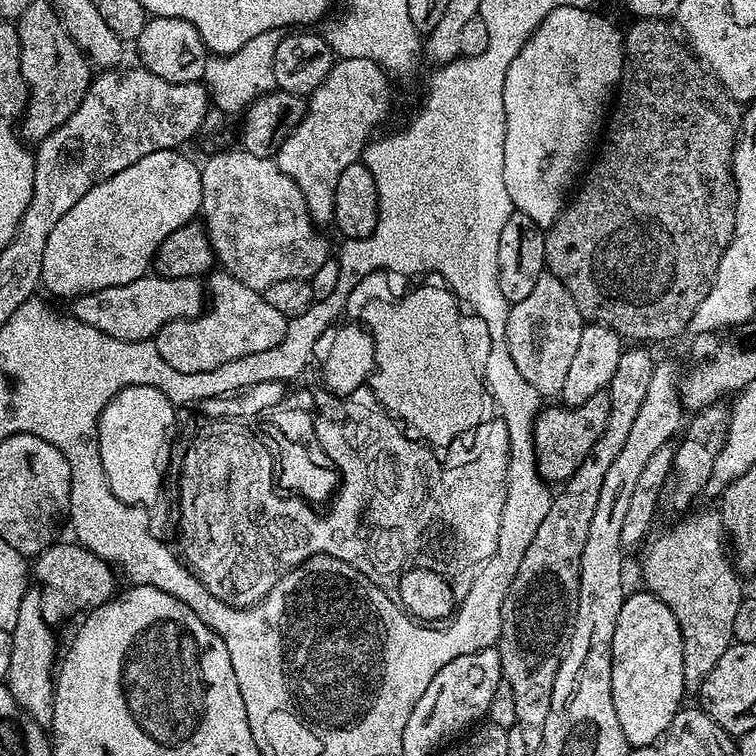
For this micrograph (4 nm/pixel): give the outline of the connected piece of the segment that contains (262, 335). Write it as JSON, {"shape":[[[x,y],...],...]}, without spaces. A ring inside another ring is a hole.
{"shape":[[[213,271],[207,277],[206,292],[210,303],[199,316],[175,320],[158,330],[154,343],[166,366],[174,366],[174,370],[191,376],[212,374],[227,368],[230,362],[262,354],[262,350],[270,350],[286,338],[289,317],[274,310],[262,292],[250,290],[250,286],[238,282],[228,272]]]}

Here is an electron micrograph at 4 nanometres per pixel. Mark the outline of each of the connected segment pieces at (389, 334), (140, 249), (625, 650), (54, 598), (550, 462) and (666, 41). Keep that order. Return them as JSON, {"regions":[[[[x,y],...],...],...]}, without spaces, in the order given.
{"regions":[[[[416,286],[410,289],[411,291],[398,300],[378,300],[379,298],[371,299],[365,305],[363,311],[360,313],[361,321],[365,324],[369,334],[373,340],[373,348],[375,352],[375,370],[368,380],[368,386],[371,387],[377,400],[375,400],[385,411],[397,417],[399,421],[408,426],[415,426],[421,431],[423,437],[428,437],[434,448],[444,450],[446,443],[450,438],[454,438],[458,432],[469,428],[472,432],[476,430],[476,422],[489,416],[488,402],[492,396],[488,392],[488,388],[480,388],[476,376],[464,366],[464,348],[462,348],[462,338],[460,338],[460,328],[458,328],[458,316],[456,316],[456,308],[452,302],[451,289],[440,290],[421,290]]],[[[167,148],[158,150],[154,154],[146,154],[146,158],[138,158],[138,162],[134,162],[134,166],[126,166],[126,170],[118,170],[118,174],[114,174],[110,178],[98,182],[90,190],[86,190],[86,194],[82,194],[82,198],[78,198],[78,202],[74,202],[74,206],[70,206],[70,210],[66,210],[66,214],[62,214],[62,218],[58,218],[58,226],[54,226],[54,230],[50,230],[50,234],[46,238],[46,250],[42,250],[42,278],[40,279],[43,291],[48,291],[52,296],[75,298],[98,290],[106,290],[110,286],[126,286],[126,282],[134,282],[138,278],[149,275],[156,259],[156,251],[160,249],[165,238],[174,234],[174,230],[193,223],[202,212],[201,165],[195,164],[190,157],[183,156],[182,153],[183,151]]],[[[653,592],[625,595],[614,626],[612,643],[612,697],[618,726],[632,748],[653,744],[664,735],[685,703],[682,676],[682,634],[670,606]]],[[[75,542],[52,544],[34,560],[34,580],[35,583],[36,580],[40,583],[38,585],[40,605],[45,617],[48,618],[52,618],[55,612],[68,612],[71,608],[83,613],[85,610],[102,606],[112,599],[117,591],[115,575],[117,576],[117,573],[113,565]]],[[[607,390],[594,394],[582,402],[582,406],[569,408],[545,407],[536,417],[534,434],[534,450],[536,451],[536,469],[545,482],[552,486],[559,486],[571,478],[574,470],[582,466],[582,458],[590,454],[594,442],[602,438],[602,430],[606,430],[606,418],[610,418],[610,394]]],[[[667,19],[631,21],[624,37],[624,69],[620,75],[618,91],[614,96],[614,107],[606,120],[602,132],[602,143],[591,161],[590,167],[583,173],[574,195],[567,201],[566,207],[551,228],[544,232],[544,263],[547,271],[574,298],[574,306],[584,315],[585,321],[612,328],[625,341],[648,342],[644,340],[672,340],[675,336],[685,335],[688,324],[694,318],[694,310],[702,306],[702,298],[712,289],[712,283],[718,270],[718,262],[734,234],[734,210],[736,209],[736,183],[732,177],[732,147],[740,131],[742,108],[732,95],[720,85],[719,80],[705,68],[687,43],[674,31]]]]}

